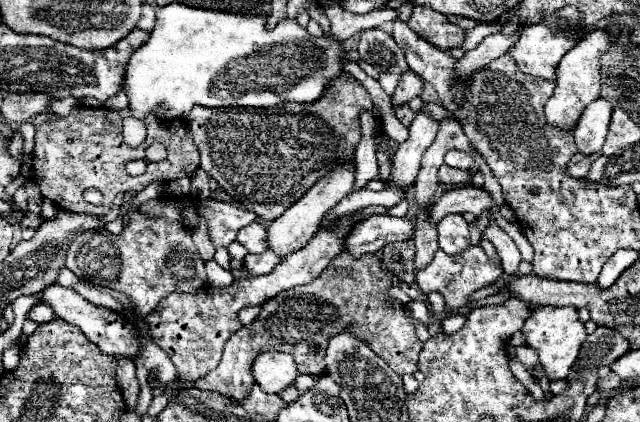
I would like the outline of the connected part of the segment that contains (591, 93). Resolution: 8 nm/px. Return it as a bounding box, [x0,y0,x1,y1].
[546,30,612,130]

